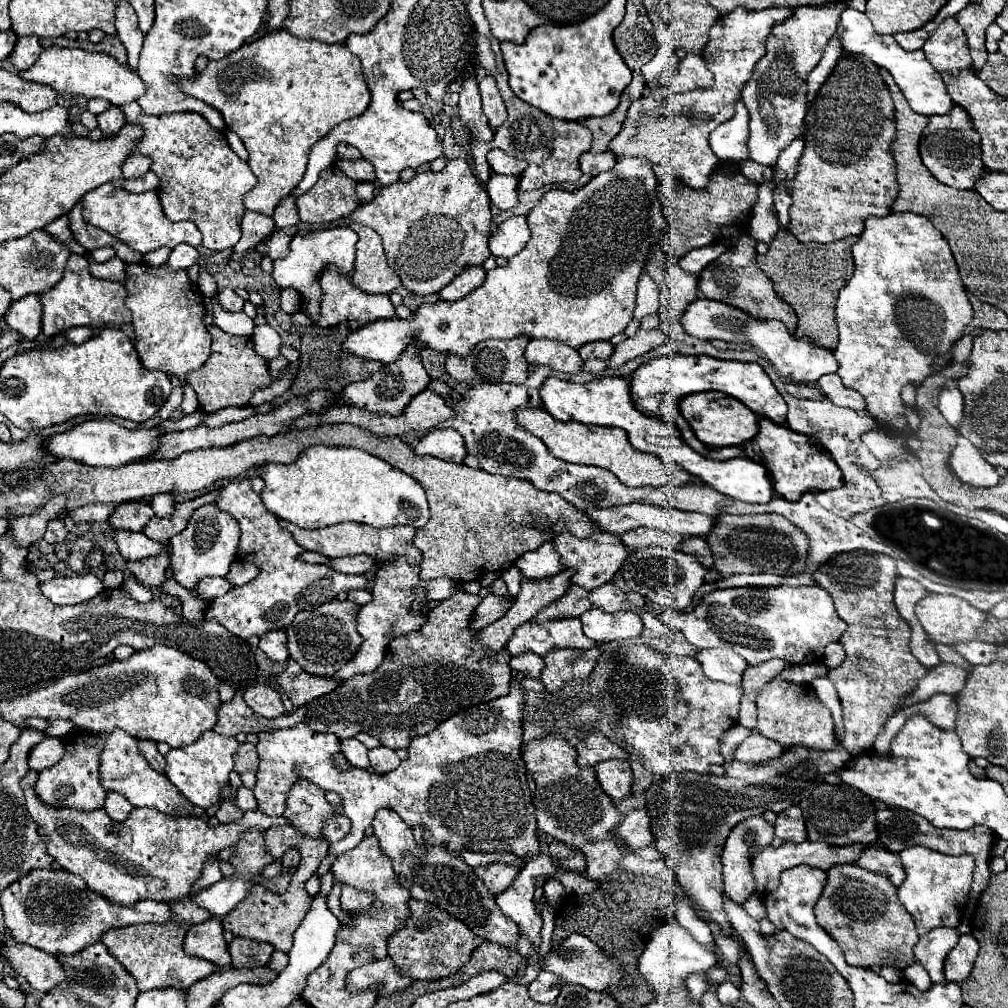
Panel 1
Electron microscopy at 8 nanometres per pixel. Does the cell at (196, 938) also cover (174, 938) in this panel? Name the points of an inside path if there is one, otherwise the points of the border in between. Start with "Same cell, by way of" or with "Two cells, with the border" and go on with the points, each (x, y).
Two cells, with the border (211, 917), (205, 922), (195, 923), (195, 926), (192, 926), (187, 931), (184, 940), (184, 952), (188, 956), (211, 962), (220, 970)

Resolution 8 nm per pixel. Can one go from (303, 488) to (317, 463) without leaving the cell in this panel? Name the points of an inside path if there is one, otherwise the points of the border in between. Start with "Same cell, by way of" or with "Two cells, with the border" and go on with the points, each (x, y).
Same cell, by way of (306, 466)

